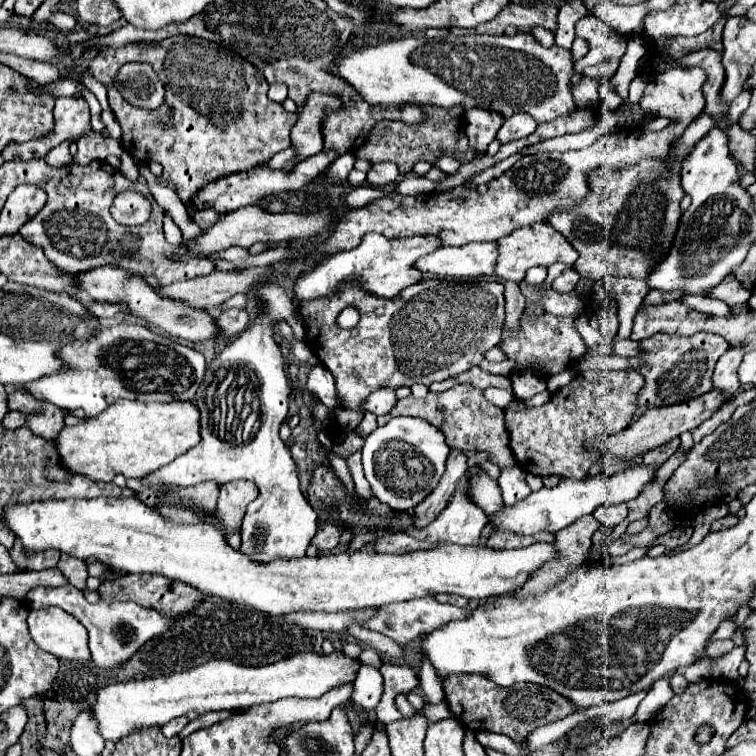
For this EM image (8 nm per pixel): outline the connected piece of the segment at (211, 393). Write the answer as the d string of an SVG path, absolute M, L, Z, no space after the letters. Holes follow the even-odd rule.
M264 280L254 290L262 304L258 316L208 364L206 376L196 392L196 406L200 410L200 444L178 456L172 464L140 478L140 482L148 488L162 484L188 488L206 480L224 484L240 478L256 482L260 494L252 504L248 504L246 516L242 518L240 552L254 562L272 562L278 558L302 558L318 530L318 516L300 492L292 454L278 436L278 428L288 416L292 388L284 372L280 346L274 340L274 324L287 322L299 341L304 341L306 328L298 308L278 282ZM246 404L252 404L252 414L242 410Z

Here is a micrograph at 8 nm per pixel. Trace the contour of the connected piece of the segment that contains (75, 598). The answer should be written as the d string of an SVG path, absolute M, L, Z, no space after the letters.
M70 584L60 586L60 588L42 588L42 586L34 588L28 592L28 602L32 608L58 606L58 608L66 610L70 616L74 616L76 620L80 620L80 624L88 630L88 646L90 646L92 660L96 662L96 666L102 666L108 670L126 662L152 636L166 632L168 628L172 628L176 624L176 622L160 616L156 610L140 608L134 602L104 604L104 600L100 600L98 604L90 604L90 602L86 602L84 594Z

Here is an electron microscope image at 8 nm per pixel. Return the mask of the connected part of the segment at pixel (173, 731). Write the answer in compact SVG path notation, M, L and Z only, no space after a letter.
M182 716L182 718L176 718L176 720L172 720L172 722L168 722L164 728L162 728L162 734L166 736L166 738L172 738L172 736L176 736L184 726L188 724L188 718L186 716Z

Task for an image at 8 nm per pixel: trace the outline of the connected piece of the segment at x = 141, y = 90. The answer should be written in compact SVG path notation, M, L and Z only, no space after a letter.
M146 62L124 64L114 80L118 92L136 108L156 110L164 102L164 84Z

